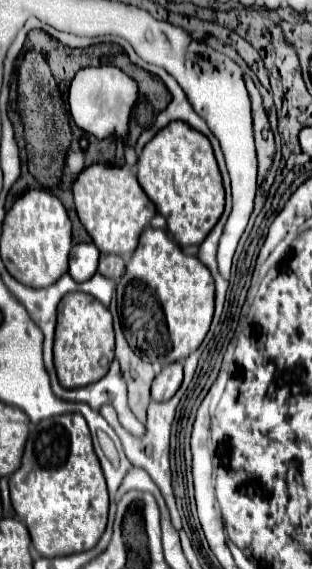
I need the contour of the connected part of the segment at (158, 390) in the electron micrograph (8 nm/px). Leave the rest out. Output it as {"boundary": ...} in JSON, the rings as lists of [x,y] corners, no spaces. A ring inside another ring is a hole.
{"boundary":[[[181,362],[169,364],[167,368],[161,370],[161,374],[155,376],[151,384],[151,398],[155,402],[165,402],[177,392],[177,388],[181,386],[181,380],[183,380],[183,364]]]}

